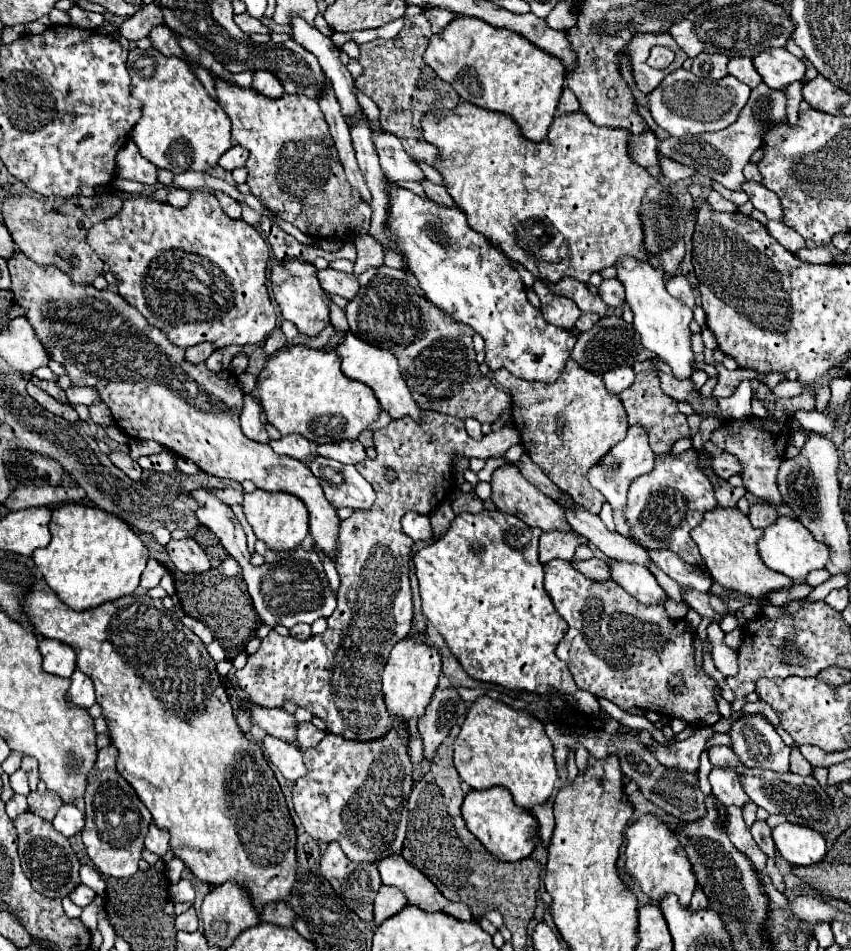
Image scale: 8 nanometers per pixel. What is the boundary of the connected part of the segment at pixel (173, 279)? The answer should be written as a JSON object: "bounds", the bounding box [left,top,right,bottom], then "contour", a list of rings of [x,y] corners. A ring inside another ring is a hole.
{"bounds":[87,190,275,348],"contour":[[[193,190],[191,198],[189,198],[189,204],[185,208],[173,208],[171,204],[163,204],[163,202],[157,202],[157,200],[153,200],[149,196],[141,196],[141,194],[129,196],[123,202],[123,208],[121,208],[119,214],[115,214],[113,218],[109,218],[105,222],[95,224],[89,230],[87,242],[89,242],[89,246],[93,246],[93,250],[99,254],[99,258],[115,274],[119,294],[133,308],[137,308],[151,326],[157,326],[159,330],[163,330],[167,334],[167,338],[179,348],[189,348],[189,346],[195,346],[195,344],[201,344],[201,342],[213,342],[219,348],[225,348],[225,346],[231,346],[231,344],[237,344],[237,346],[259,344],[275,330],[275,306],[271,304],[271,298],[269,298],[269,292],[267,292],[267,286],[265,286],[265,282],[267,282],[265,272],[267,272],[267,260],[269,260],[269,246],[263,240],[263,236],[253,226],[249,226],[247,222],[229,222],[229,218],[225,218],[225,212],[221,210],[217,198],[213,194],[209,194],[209,192]]]}

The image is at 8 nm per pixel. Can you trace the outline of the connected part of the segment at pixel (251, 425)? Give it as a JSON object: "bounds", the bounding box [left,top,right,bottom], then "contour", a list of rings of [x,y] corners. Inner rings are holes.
{"bounds":[239,394,269,444],"contour":[[[245,394],[243,408],[241,408],[241,414],[239,414],[241,430],[243,430],[243,434],[249,440],[267,444],[269,442],[269,434],[267,434],[267,430],[265,430],[265,426],[263,426],[259,416],[261,416],[261,404],[251,394]]]}

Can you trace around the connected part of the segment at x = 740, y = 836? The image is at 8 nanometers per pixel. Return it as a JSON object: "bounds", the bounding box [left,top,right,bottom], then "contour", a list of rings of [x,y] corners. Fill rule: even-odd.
{"bounds":[725,806,767,872],"contour":[[[735,806],[727,808],[727,826],[725,826],[725,832],[727,832],[729,840],[733,842],[733,846],[735,846],[739,852],[743,852],[743,854],[753,862],[753,866],[755,866],[759,872],[763,872],[763,870],[765,870],[765,864],[767,864],[767,856],[765,856],[765,854],[759,850],[759,846],[755,844],[749,828],[747,828],[745,822],[743,822],[741,812],[737,812]]]}

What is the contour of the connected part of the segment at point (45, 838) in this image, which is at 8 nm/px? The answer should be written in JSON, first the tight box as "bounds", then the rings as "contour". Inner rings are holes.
{"bounds":[15,812,81,898],"contour":[[[25,812],[15,822],[17,836],[19,836],[19,858],[21,868],[25,876],[31,880],[31,886],[47,896],[47,898],[65,898],[73,888],[81,884],[79,878],[79,860],[69,844],[69,840],[63,834],[57,834],[57,830],[51,826],[49,820],[43,820],[37,814]]]}

